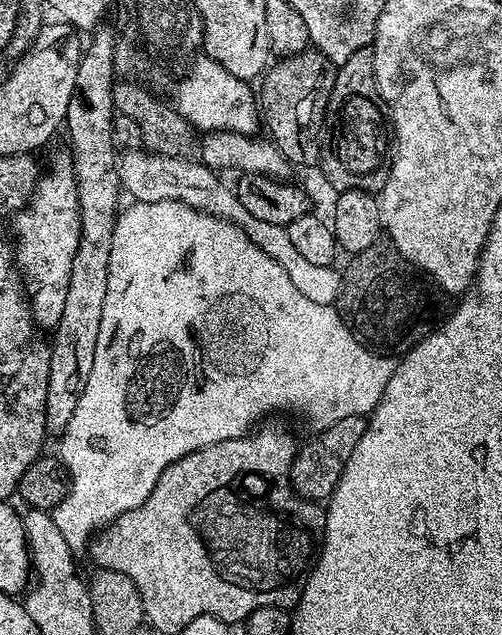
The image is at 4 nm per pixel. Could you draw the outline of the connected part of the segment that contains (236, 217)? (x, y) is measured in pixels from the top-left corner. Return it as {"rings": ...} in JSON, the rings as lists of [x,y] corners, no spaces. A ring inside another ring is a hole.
{"rings":[[[143,147],[124,150],[119,153],[116,161],[116,172],[120,176],[120,186],[125,193],[132,195],[131,199],[136,202],[166,202],[167,200],[177,200],[191,208],[197,208],[207,216],[218,216],[229,224],[235,224],[241,228],[286,274],[290,277],[290,282],[294,282],[298,292],[310,298],[310,302],[319,304],[335,305],[340,298],[341,273],[333,266],[314,266],[314,262],[302,258],[298,254],[298,249],[294,247],[294,242],[290,242],[290,234],[283,224],[271,224],[262,222],[262,218],[254,218],[246,214],[246,206],[238,202],[235,191],[228,188],[219,180],[217,173],[213,169],[207,168],[196,158],[185,158],[184,156],[163,156],[157,152],[150,152]]]}

